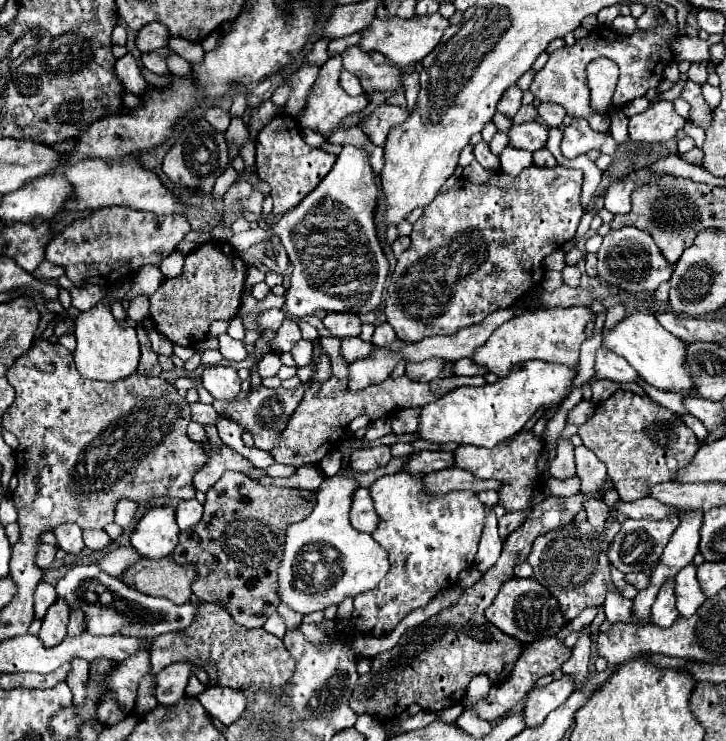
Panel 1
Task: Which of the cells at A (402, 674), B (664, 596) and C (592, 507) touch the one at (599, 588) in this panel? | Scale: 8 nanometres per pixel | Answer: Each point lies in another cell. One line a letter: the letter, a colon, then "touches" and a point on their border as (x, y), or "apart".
A: touches (545, 534)
B: apart
C: touches (593, 527)

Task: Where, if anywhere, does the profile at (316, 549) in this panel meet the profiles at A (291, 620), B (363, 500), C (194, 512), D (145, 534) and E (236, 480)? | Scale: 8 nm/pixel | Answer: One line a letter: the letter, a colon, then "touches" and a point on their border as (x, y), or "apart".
A: touches (292, 609)
B: touches (349, 518)
C: apart
D: apart
E: touches (283, 546)

